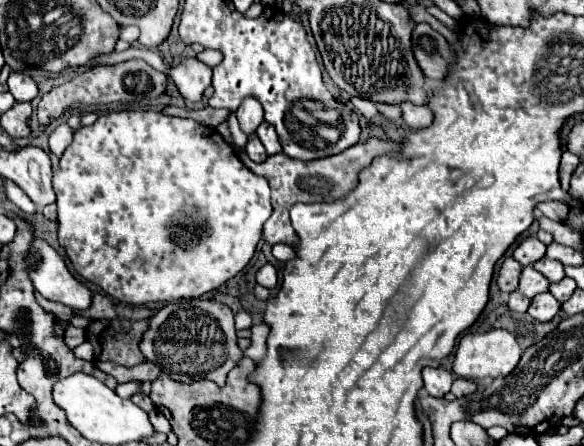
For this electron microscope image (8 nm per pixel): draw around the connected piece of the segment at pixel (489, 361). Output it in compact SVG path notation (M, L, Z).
M489 330L485 334L465 334L457 344L453 374L469 380L507 376L517 366L519 358L521 358L521 348L507 330Z

